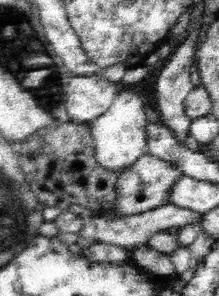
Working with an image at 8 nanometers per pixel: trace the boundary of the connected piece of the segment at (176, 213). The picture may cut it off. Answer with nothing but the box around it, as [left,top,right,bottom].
[79,201,202,250]

